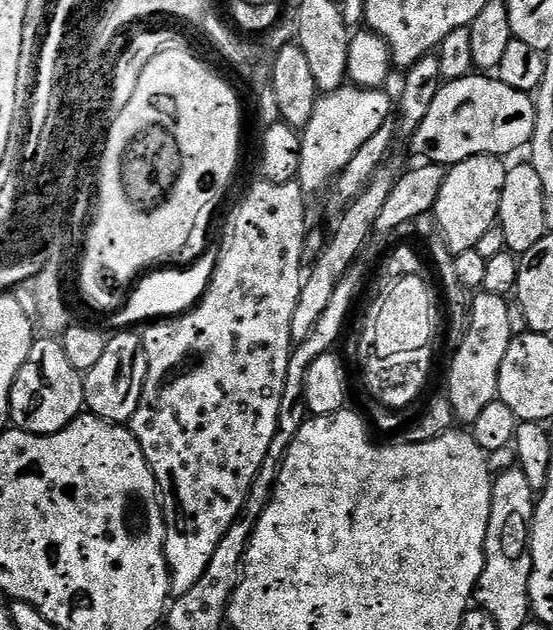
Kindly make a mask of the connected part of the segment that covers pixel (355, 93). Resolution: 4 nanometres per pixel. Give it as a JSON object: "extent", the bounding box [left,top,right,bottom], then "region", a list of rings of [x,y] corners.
{"extent":[297,86,392,194],"region":[[[343,86],[337,88],[335,92],[319,95],[316,110],[312,110],[312,118],[308,118],[306,127],[300,132],[302,149],[300,150],[297,181],[298,185],[302,187],[302,191],[313,194],[313,192],[320,191],[326,183],[329,185],[337,178],[344,170],[344,166],[348,166],[348,162],[352,162],[356,150],[360,150],[360,146],[364,146],[364,142],[368,142],[368,138],[372,138],[372,134],[376,134],[376,130],[380,130],[380,126],[384,126],[384,122],[391,119],[390,108],[392,112],[392,96],[390,100],[389,94],[382,88]]]}

